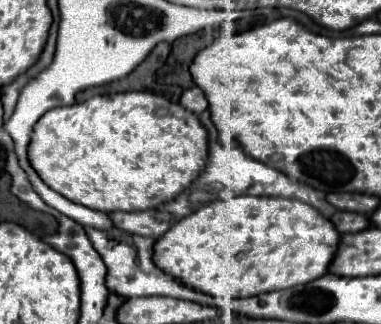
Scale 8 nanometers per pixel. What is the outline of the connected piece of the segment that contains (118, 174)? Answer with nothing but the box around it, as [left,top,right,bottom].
[28,92,208,214]

